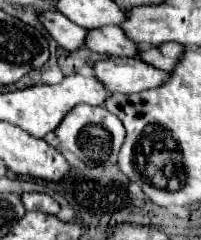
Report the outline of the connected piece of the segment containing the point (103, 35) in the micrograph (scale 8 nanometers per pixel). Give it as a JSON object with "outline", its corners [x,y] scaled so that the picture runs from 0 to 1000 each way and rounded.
{"outline":[[[517,108],[498,125],[438,133],[428,200],[498,217],[498,225],[607,233],[607,242],[687,233],[687,217],[697,217],[687,183],[657,175],[597,108]]]}

